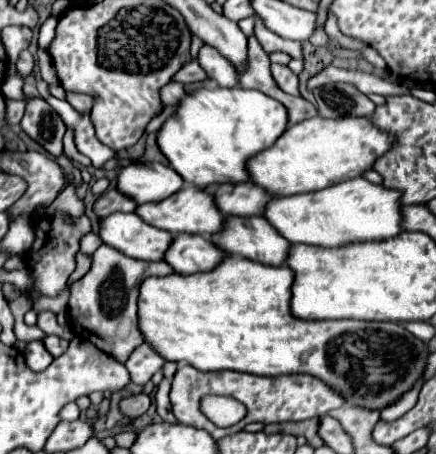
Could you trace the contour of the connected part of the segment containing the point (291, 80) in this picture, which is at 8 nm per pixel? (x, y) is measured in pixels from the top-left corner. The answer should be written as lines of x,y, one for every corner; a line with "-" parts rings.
272,65
272,77
276,85
286,91
288,95
300,95
298,93
298,77
286,67
286,65

